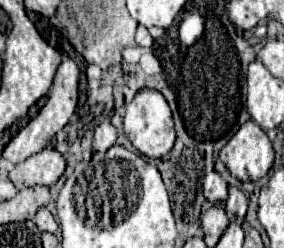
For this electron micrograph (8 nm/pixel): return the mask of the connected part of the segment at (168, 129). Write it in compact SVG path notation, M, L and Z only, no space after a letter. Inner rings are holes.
M149 88L135 94L135 98L126 106L125 134L131 140L131 144L139 150L139 154L151 160L163 158L171 152L175 144L175 128L173 128L169 104L163 98L163 94L159 94L157 90L149 90Z

